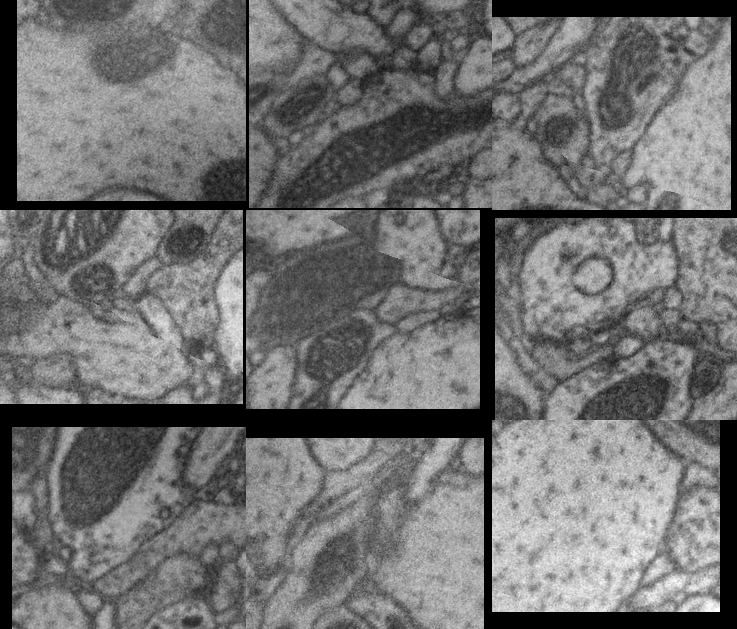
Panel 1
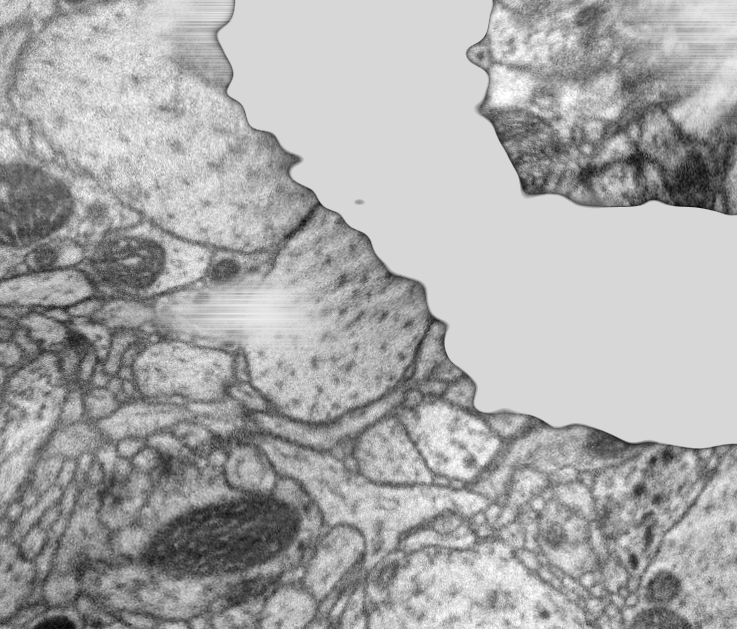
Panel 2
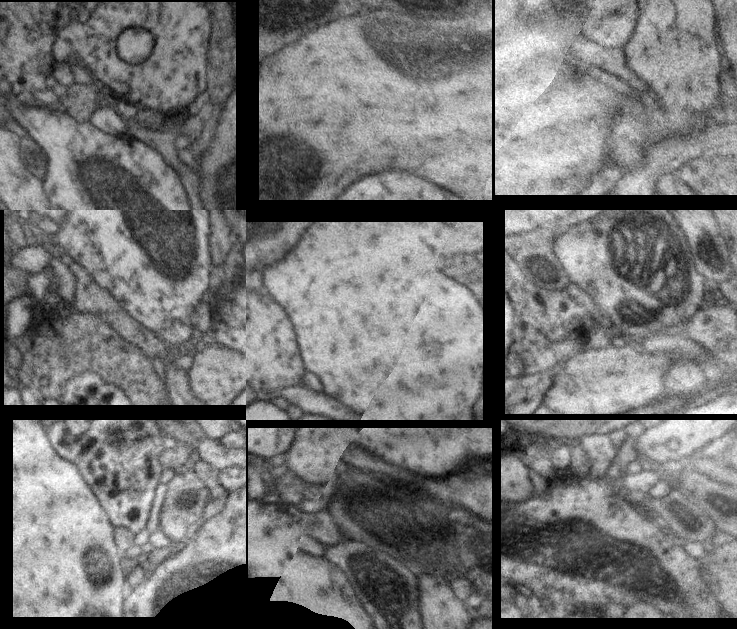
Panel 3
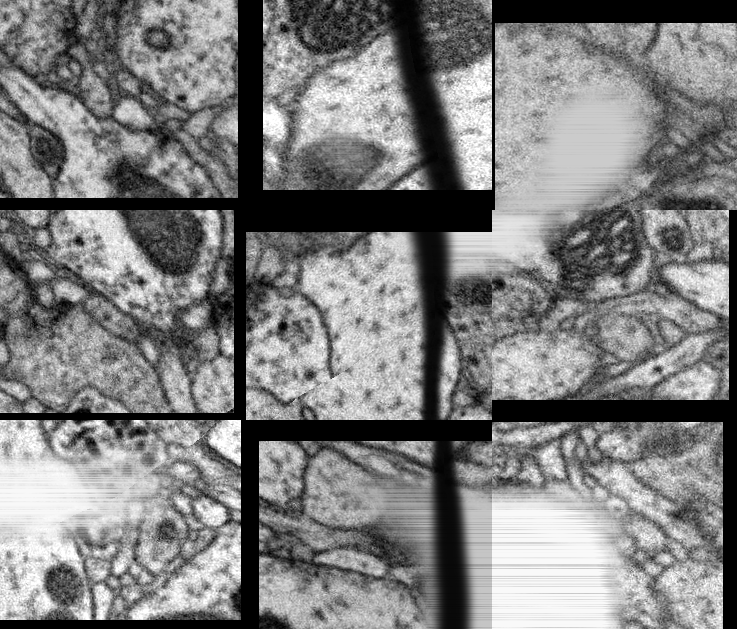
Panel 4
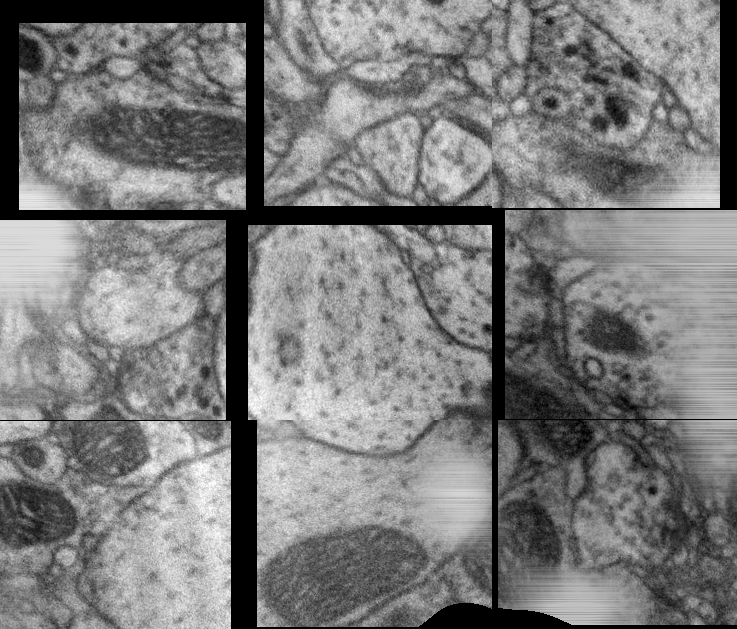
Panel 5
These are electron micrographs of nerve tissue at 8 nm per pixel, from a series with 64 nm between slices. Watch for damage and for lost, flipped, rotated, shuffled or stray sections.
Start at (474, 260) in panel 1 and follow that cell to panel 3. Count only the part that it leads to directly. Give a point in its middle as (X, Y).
(231, 440)

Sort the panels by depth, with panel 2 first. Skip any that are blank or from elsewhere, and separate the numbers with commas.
2, 5, 4, 3, 1

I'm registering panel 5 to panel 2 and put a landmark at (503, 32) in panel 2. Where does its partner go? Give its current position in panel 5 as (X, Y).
(591, 544)

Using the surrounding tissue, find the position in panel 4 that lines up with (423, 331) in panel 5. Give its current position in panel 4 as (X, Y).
(350, 323)

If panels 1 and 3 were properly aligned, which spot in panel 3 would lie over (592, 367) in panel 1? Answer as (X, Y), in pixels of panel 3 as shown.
(136, 139)

